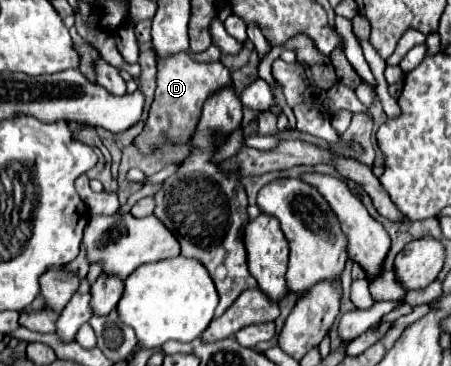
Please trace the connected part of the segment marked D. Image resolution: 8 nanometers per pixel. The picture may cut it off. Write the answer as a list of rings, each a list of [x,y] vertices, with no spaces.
[[[180,52],[166,58],[156,56],[156,68],[156,92],[150,106],[150,116],[142,134],[136,138],[136,146],[144,154],[150,154],[148,146],[158,144],[164,138],[186,140],[200,120],[202,102],[208,98],[208,94],[218,88],[230,86],[232,82],[230,72],[222,62],[196,62],[190,58],[190,52]]]

